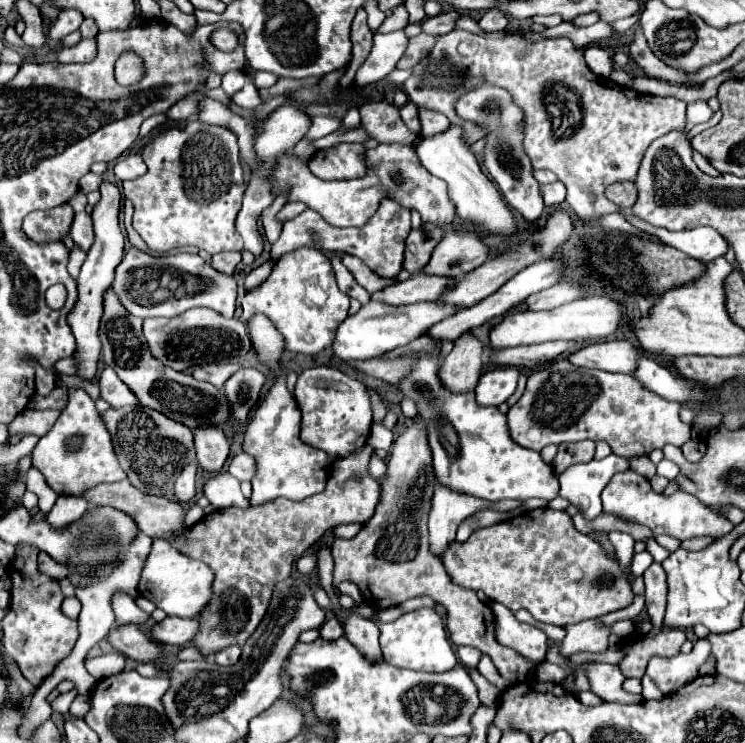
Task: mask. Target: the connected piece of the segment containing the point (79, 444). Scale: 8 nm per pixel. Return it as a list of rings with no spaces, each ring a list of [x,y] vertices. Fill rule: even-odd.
[[[73,389],[69,391],[69,403],[67,407],[61,411],[59,419],[55,421],[55,425],[51,427],[51,431],[47,435],[43,435],[39,439],[39,443],[33,449],[33,467],[41,471],[41,475],[45,477],[47,485],[59,493],[59,495],[79,495],[89,487],[95,487],[97,483],[113,483],[125,477],[123,469],[119,467],[117,455],[113,451],[111,445],[111,435],[103,423],[103,419],[99,417],[93,399],[83,391],[83,389]]]

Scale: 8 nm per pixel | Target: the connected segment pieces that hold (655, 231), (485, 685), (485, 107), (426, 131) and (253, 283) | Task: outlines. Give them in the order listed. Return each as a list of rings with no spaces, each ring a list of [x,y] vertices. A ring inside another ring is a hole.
[[[621,211],[625,218],[637,229],[659,237],[665,245],[671,245],[693,259],[709,263],[711,259],[727,253],[727,241],[711,227],[695,227],[687,231],[667,231],[665,228],[654,227],[636,217],[632,211]]]
[[[465,667],[465,671],[471,675],[473,683],[477,685],[477,691],[479,691],[479,699],[483,705],[489,705],[489,707],[495,707],[495,703],[499,701],[499,689],[495,685],[491,685],[477,669],[473,667]]]
[[[483,85],[473,89],[471,93],[467,93],[465,97],[461,97],[455,105],[457,113],[463,119],[471,119],[475,123],[481,123],[485,127],[489,127],[489,135],[487,139],[487,147],[485,147],[485,167],[489,171],[489,175],[493,177],[493,181],[497,183],[503,199],[507,201],[507,205],[515,211],[519,211],[525,221],[533,223],[543,215],[543,199],[539,195],[539,183],[533,179],[533,171],[531,171],[531,163],[529,157],[523,153],[521,147],[521,131],[519,131],[519,123],[523,119],[521,109],[513,103],[511,95],[501,89],[501,87],[493,87],[493,85]]]
[[[417,107],[419,109],[419,121],[421,121],[421,135],[435,135],[435,133],[441,133],[449,127],[449,119],[439,113],[439,111],[431,111],[427,107]]]
[[[267,261],[267,263],[263,263],[263,265],[259,265],[259,267],[255,267],[255,269],[251,269],[249,271],[249,275],[245,277],[245,289],[249,289],[249,287],[257,287],[257,285],[261,285],[267,277],[269,277],[269,273],[271,273],[271,267],[273,267],[273,263],[271,261]]]

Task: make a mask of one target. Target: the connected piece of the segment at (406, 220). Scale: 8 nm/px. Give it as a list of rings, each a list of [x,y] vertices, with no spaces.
[[[385,199],[381,203],[381,209],[367,221],[367,225],[349,227],[349,229],[331,227],[329,223],[325,223],[325,219],[319,213],[307,209],[299,217],[295,217],[283,225],[283,233],[281,233],[279,241],[271,247],[271,257],[277,261],[283,253],[295,251],[293,247],[297,247],[297,249],[311,247],[317,251],[327,251],[327,247],[329,247],[329,249],[339,249],[339,251],[359,257],[379,277],[393,277],[401,271],[403,247],[405,247],[405,239],[407,239],[409,231],[411,231],[411,213],[391,199]]]

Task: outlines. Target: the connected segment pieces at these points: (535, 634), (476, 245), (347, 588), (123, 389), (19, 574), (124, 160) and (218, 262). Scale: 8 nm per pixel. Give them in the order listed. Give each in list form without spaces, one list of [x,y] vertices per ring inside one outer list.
[[[489,601],[489,607],[495,615],[495,639],[501,645],[519,651],[519,655],[525,659],[531,659],[535,667],[543,665],[547,653],[547,635],[529,623],[517,621],[515,615],[501,603]]]
[[[447,231],[435,247],[423,273],[439,277],[461,277],[487,259],[487,247],[475,231]]]
[[[343,581],[343,583],[337,587],[337,591],[343,593],[343,595],[349,595],[355,603],[363,603],[363,597],[361,597],[359,587],[357,587],[355,583],[351,583],[351,581]]]
[[[111,367],[103,369],[99,377],[99,387],[101,387],[101,399],[105,399],[115,409],[121,409],[125,405],[139,405],[135,393],[117,377],[117,373]]]
[[[17,545],[17,557],[9,567],[9,577],[13,581],[11,605],[1,623],[1,649],[13,657],[23,677],[31,683],[41,683],[49,677],[51,671],[71,653],[77,639],[77,621],[61,613],[63,595],[59,583],[37,571],[37,553],[39,549],[33,545]]]
[[[130,154],[121,157],[114,166],[114,174],[119,179],[132,180],[144,175],[147,171],[140,154]]]
[[[217,253],[217,255],[213,255],[213,263],[211,265],[221,273],[231,275],[239,261],[241,261],[241,253]]]

